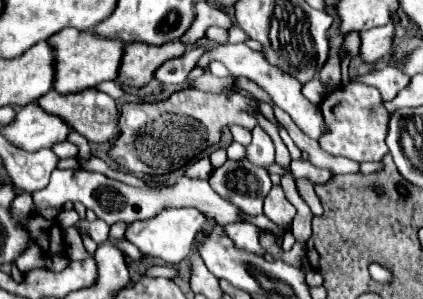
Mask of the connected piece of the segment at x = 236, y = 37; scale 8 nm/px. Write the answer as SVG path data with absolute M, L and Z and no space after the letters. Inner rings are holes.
M234 24L228 30L228 38L226 44L241 43L248 39L250 39L250 37L237 24Z

